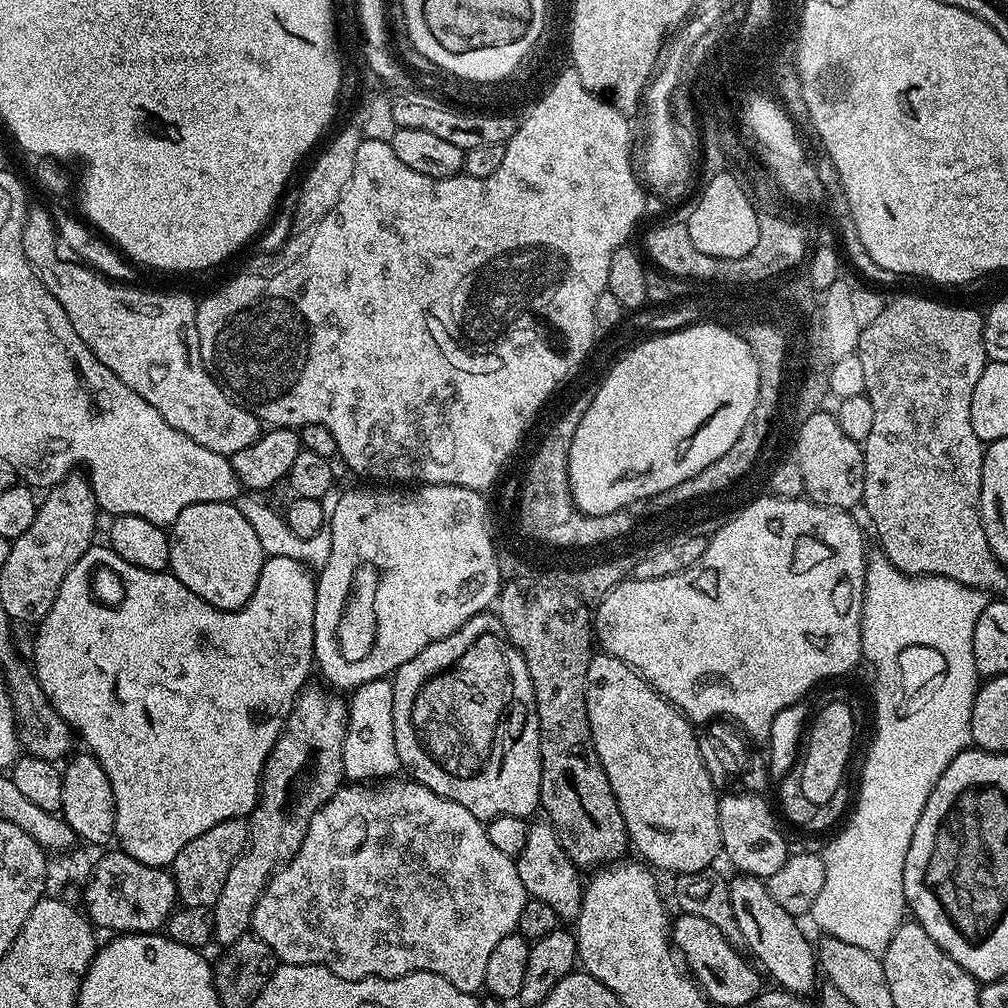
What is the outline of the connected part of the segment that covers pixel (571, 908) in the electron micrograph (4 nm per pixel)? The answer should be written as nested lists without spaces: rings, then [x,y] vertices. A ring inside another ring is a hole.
[[[541,822],[529,823],[526,834],[526,846],[522,846],[520,855],[515,857],[518,878],[522,878],[524,888],[529,897],[534,900],[546,902],[554,910],[557,918],[574,918],[582,911],[580,903],[584,897],[585,885],[580,884],[581,869],[576,867],[576,863],[569,858],[558,834],[551,824]]]

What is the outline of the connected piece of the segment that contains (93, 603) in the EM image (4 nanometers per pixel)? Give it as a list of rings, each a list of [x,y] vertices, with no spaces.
[[[93,546],[84,551],[82,558],[78,558],[78,562],[70,566],[70,574],[62,578],[62,586],[58,586],[58,598],[54,598],[54,606],[50,606],[46,618],[35,629],[36,645],[32,648],[31,663],[44,697],[70,725],[73,733],[79,739],[80,736],[84,739],[84,744],[88,747],[85,749],[99,762],[102,770],[106,770],[106,778],[110,778],[110,790],[114,790],[116,803],[115,839],[118,841],[119,851],[146,866],[167,869],[178,850],[186,846],[186,842],[194,842],[198,834],[206,834],[206,830],[210,830],[210,826],[218,826],[218,822],[247,817],[255,808],[260,798],[264,764],[272,753],[276,739],[284,730],[284,723],[296,697],[309,683],[308,675],[314,672],[316,576],[308,573],[309,565],[303,560],[295,560],[289,556],[268,556],[251,598],[244,603],[243,608],[237,608],[235,612],[224,612],[198,598],[194,590],[182,586],[182,582],[178,582],[171,571],[142,570],[123,560],[111,547],[103,547]]]

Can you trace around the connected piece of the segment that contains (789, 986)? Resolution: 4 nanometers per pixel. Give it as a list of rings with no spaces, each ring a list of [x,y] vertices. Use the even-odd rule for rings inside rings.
[[[736,874],[733,877],[728,886],[730,906],[734,906],[734,919],[738,922],[738,930],[742,930],[743,943],[748,944],[747,951],[765,973],[768,971],[780,983],[777,985],[783,991],[808,994],[812,987],[817,987],[818,961],[813,941],[808,941],[800,929],[801,921],[770,898],[767,883],[759,875]]]

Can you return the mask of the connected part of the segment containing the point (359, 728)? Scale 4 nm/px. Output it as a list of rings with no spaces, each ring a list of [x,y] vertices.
[[[391,679],[366,682],[355,689],[351,696],[348,729],[344,739],[345,777],[352,782],[372,782],[377,778],[395,777],[401,767],[398,746],[394,746],[394,690]]]

